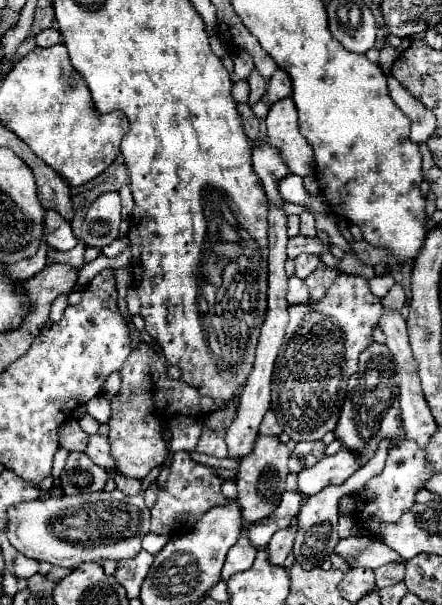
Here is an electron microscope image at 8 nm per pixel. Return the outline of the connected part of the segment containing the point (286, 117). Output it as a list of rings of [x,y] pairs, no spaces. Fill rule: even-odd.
[[[291,98],[279,100],[269,108],[267,114],[267,136],[273,146],[279,146],[283,160],[287,162],[291,174],[309,176],[313,174],[313,150],[309,142],[301,136],[297,124],[297,110]]]

